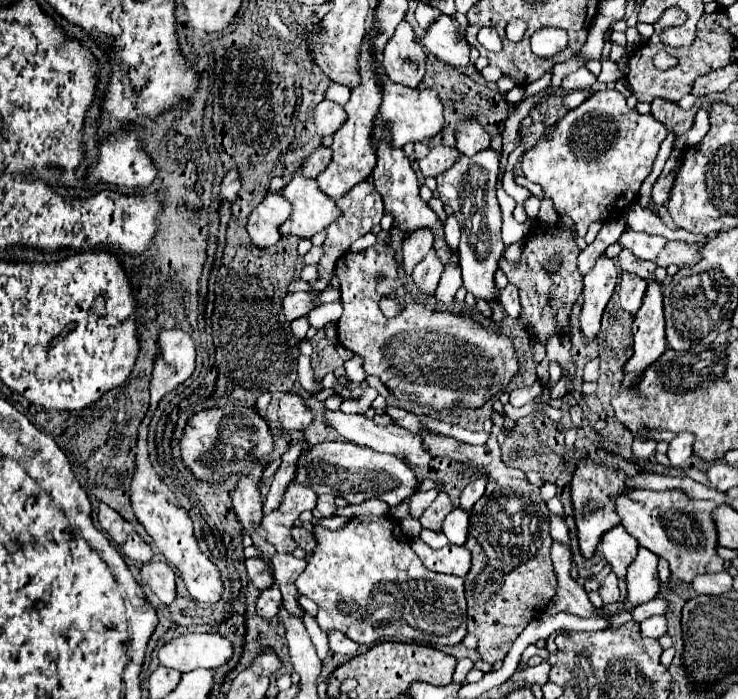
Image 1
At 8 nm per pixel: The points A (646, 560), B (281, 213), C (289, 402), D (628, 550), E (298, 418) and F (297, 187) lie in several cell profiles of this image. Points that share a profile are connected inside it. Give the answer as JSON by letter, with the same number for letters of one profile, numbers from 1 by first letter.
{"A":1,"B":2,"C":3,"D":4,"E":3,"F":5}

